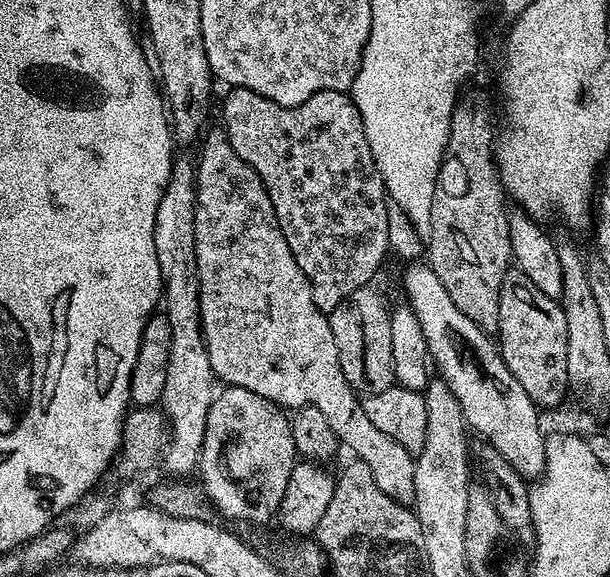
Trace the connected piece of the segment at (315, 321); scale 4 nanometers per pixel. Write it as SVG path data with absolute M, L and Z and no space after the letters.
M217 129L217 131L211 131L200 140L201 160L196 160L195 163L197 169L195 257L197 258L197 276L201 286L201 328L203 329L203 337L207 345L207 357L211 359L211 369L214 376L222 384L230 387L251 389L251 393L259 393L259 397L267 397L272 403L277 404L282 409L296 409L299 407L319 409L319 413L323 413L323 417L327 417L327 422L330 423L331 429L335 429L335 437L338 444L342 448L350 447L353 450L352 454L356 458L362 459L371 469L371 474L375 477L375 485L379 485L379 489L383 489L383 493L387 493L387 497L391 497L395 502L406 505L412 504L413 490L415 489L415 481L413 480L414 456L410 455L407 449L403 449L403 445L399 445L399 441L391 441L391 437L387 437L387 433L382 433L367 418L367 413L363 413L363 405L361 404L358 392L353 390L341 368L339 349L335 345L335 333L331 333L328 314L321 311L319 305L315 305L309 279L303 273L303 269L299 269L299 265L287 245L287 237L283 237L283 229L279 229L279 221L275 217L275 209L271 205L271 197L267 197L267 189L263 185L263 181L257 176L255 169L251 169L251 165L247 165L247 161L243 161L243 157L239 157L239 153L235 153L235 149L231 149L229 138L225 136L224 130Z

